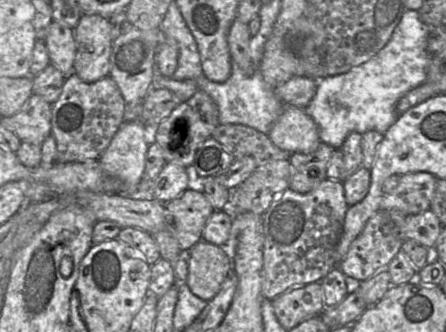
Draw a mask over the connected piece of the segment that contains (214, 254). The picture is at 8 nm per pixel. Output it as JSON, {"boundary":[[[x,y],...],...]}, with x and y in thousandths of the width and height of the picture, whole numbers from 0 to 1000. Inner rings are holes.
{"boundary":[[[448,723],[417,762],[417,777],[417,852],[426,877],[444,898],[469,910],[518,819],[509,747]]]}

